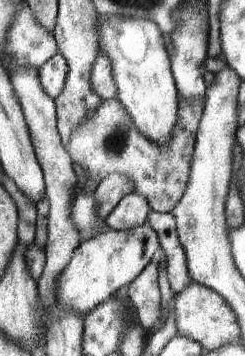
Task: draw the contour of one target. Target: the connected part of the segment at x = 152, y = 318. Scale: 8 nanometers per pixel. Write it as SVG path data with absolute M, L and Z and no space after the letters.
M154 259L124 289L139 323L148 331L159 326L161 319L161 293L159 290L159 267Z

